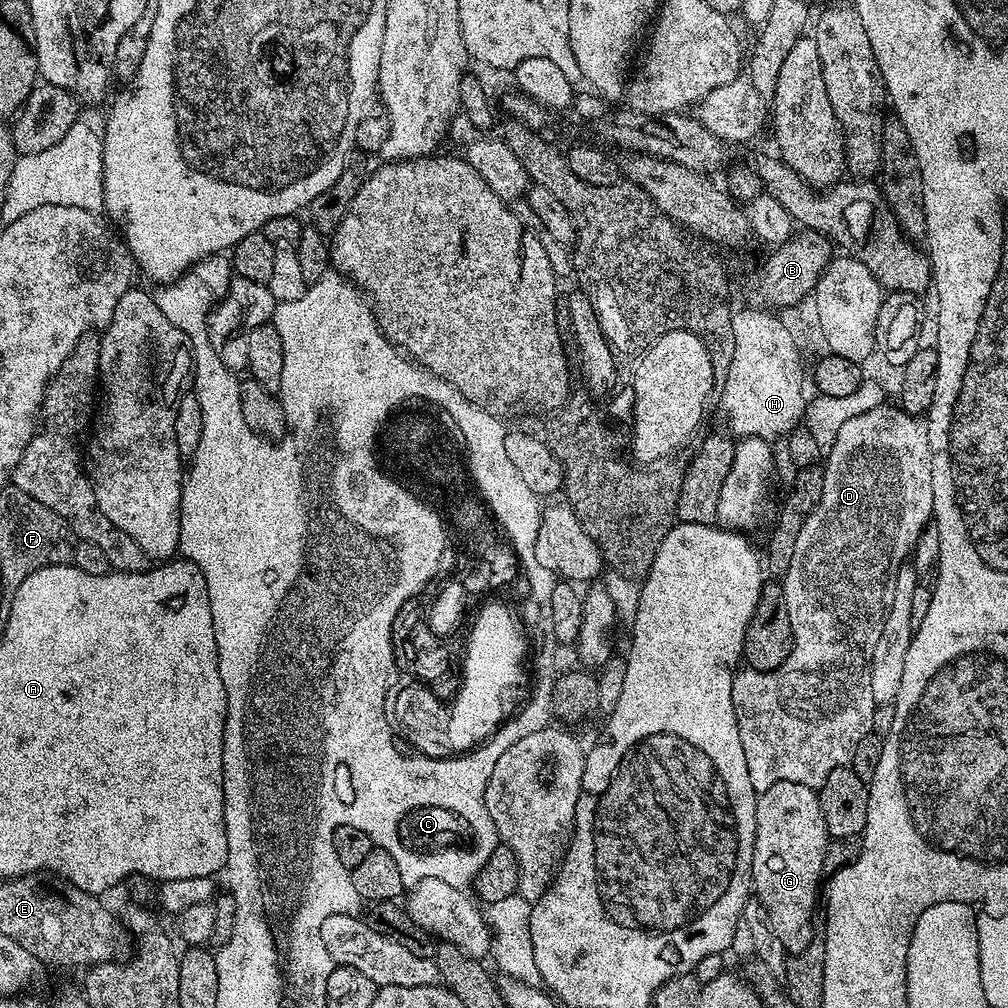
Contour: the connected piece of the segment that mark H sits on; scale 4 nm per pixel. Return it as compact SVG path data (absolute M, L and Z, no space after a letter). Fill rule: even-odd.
M739 310L735 317L736 346L731 354L731 364L723 377L720 404L727 418L732 420L732 428L738 436L757 436L769 442L774 438L787 437L804 417L807 399L804 398L802 366L796 340L791 330L778 318L766 310Z

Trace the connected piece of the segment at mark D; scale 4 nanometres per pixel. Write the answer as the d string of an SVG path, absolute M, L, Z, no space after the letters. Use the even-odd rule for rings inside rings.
M886 407L866 409L857 417L844 422L837 432L837 437L834 438L832 447L827 449L828 461L822 464L820 500L809 513L802 530L798 530L798 542L794 542L794 558L790 558L791 571L787 573L783 581L785 593L796 592L797 598L804 600L805 606L808 607L805 612L795 613L792 652L786 658L786 662L782 662L782 666L774 670L760 672L757 668L744 666L732 677L732 701L736 711L738 734L742 742L742 754L746 754L746 770L750 774L752 789L758 794L770 790L770 786L778 782L798 782L802 786L819 790L826 782L826 778L830 778L830 770L851 765L854 758L854 746L858 746L858 742L862 742L864 735L872 731L872 715L877 702L874 694L870 694L868 666L872 662L874 642L878 642L878 634L884 625L892 589L896 582L896 573L915 552L918 538L923 534L924 529L929 527L932 520L932 507L934 506L934 490L930 478L932 451L928 441L927 423L919 415L904 411L903 407Z

